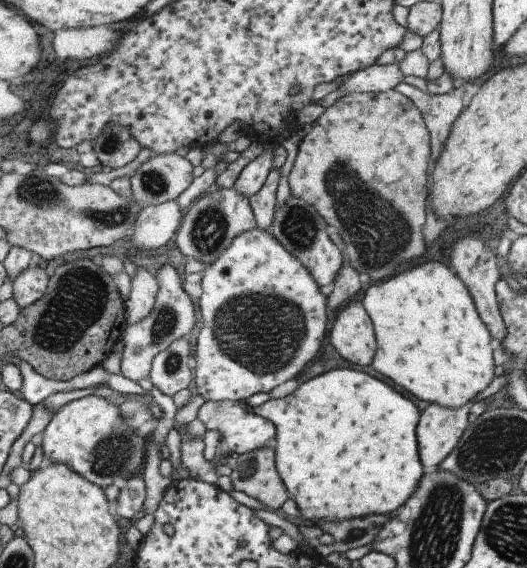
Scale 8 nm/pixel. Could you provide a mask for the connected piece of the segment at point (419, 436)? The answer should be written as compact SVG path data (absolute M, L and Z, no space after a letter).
M504 371L501 375L494 376L491 380L491 383L481 391L477 393L473 399L467 401L465 405L462 405L457 409L447 409L443 406L438 406L435 404L428 404L421 412L415 428L415 437L416 437L416 446L418 451L418 456L421 462L422 467L425 471L430 469L435 469L436 465L439 465L461 437L461 433L466 428L467 423L467 414L469 407L481 399L485 399L490 395L496 393L503 386L507 384L509 379L509 372Z

